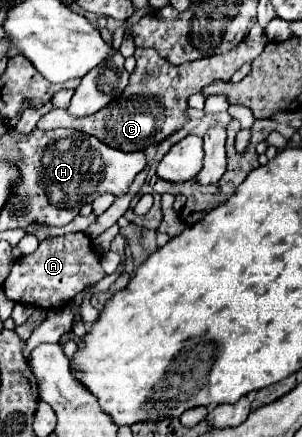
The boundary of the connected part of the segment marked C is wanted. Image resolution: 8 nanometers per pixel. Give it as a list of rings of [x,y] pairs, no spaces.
[[[255,23],[249,29],[249,33],[245,35],[245,39],[231,51],[211,55],[211,57],[205,57],[205,59],[199,59],[193,63],[185,63],[181,67],[171,65],[169,61],[159,57],[159,53],[155,53],[153,49],[139,47],[139,49],[135,49],[137,67],[135,67],[133,75],[129,77],[127,87],[109,105],[105,105],[101,111],[93,113],[91,117],[83,117],[83,119],[71,117],[65,109],[53,109],[51,113],[47,113],[39,119],[37,127],[39,129],[71,127],[71,129],[95,135],[105,145],[125,151],[125,153],[145,151],[151,143],[161,143],[167,137],[171,137],[173,133],[177,133],[179,129],[183,129],[183,125],[187,123],[187,117],[185,117],[187,99],[191,95],[201,93],[201,89],[211,85],[213,81],[229,81],[231,75],[243,63],[249,63],[255,57],[259,57],[267,43],[269,43],[269,39],[267,39],[263,27]]]

